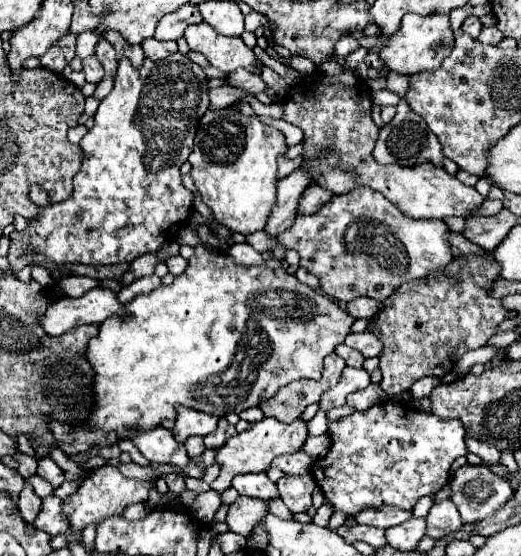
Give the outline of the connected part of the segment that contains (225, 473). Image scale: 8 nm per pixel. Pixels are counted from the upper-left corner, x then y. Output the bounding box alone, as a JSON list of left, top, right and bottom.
[211,418,307,492]

